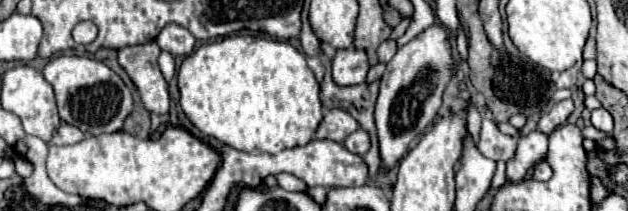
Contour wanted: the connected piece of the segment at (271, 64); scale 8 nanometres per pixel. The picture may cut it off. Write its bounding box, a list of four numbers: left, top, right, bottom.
[178,34,324,155]

